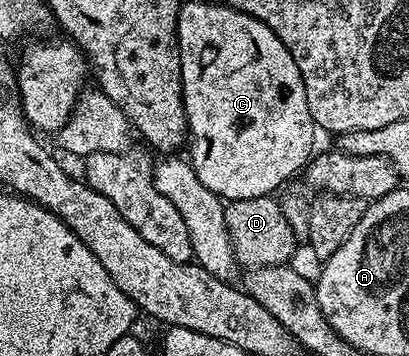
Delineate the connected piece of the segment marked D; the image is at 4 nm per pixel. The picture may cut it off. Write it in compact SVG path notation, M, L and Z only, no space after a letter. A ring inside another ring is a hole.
M275 197L251 198L228 202L224 208L226 216L226 232L230 236L232 250L236 253L236 261L249 271L267 266L283 266L291 263L292 253L298 246L298 240L286 224L286 216L282 216L282 208Z

